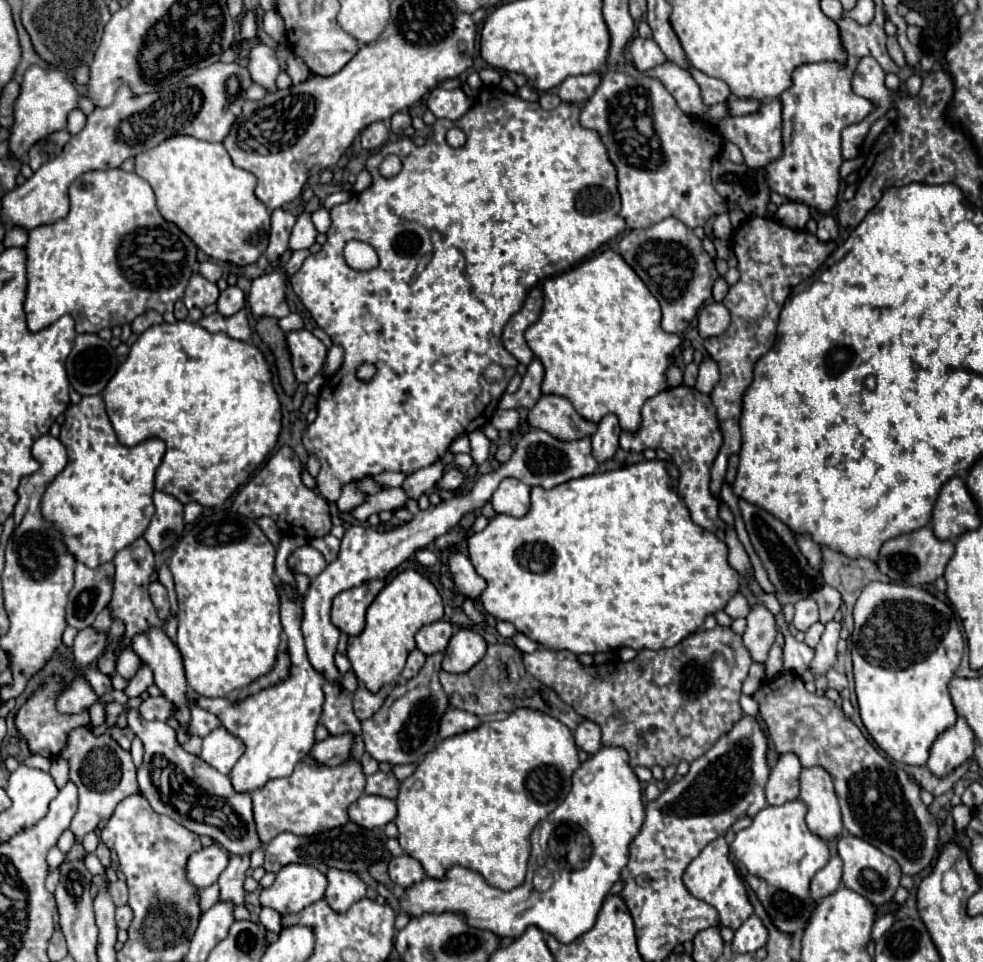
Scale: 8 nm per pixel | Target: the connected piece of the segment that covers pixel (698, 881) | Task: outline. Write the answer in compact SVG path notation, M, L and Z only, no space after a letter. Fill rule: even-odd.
M725 836L715 838L713 842L709 842L701 854L687 866L683 882L687 886L687 890L699 898L705 900L707 904L715 906L719 912L719 924L721 926L729 926L733 930L737 930L751 914L753 914L753 904L749 902L747 890L745 890L745 882L737 870L737 866L731 862L729 858L729 846Z

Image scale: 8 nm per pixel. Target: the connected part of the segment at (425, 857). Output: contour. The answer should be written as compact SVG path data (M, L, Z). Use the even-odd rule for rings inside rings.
M515 708L505 720L483 722L465 734L441 740L399 788L395 824L399 834L405 834L403 851L419 860L431 878L441 878L449 866L459 864L479 872L495 888L511 890L519 886L527 872L531 830L571 790L571 774L579 768L577 746L573 748L573 744L575 740L567 726L549 714L527 708Z

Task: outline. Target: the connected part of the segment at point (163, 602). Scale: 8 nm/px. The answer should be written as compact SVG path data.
M151 582L149 586L149 594L151 594L151 600L157 608L157 614L167 620L169 618L169 602L167 602L167 590L161 582Z

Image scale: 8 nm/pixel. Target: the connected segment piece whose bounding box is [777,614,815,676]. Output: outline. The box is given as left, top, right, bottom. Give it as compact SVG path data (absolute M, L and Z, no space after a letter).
M783 614L777 616L779 618L779 628L785 634L785 648L783 648L783 662L785 662L785 670L793 672L793 674L803 674L805 668L809 668L811 658L815 656L815 650L811 646L807 646L805 642L797 642L791 634L787 634L787 626L783 622Z

